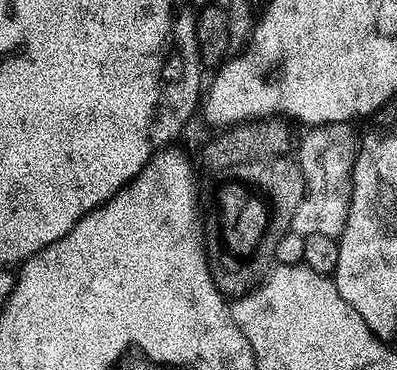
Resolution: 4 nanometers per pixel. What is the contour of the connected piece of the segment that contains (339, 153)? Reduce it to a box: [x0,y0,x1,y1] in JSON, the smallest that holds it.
[294,123,358,237]

